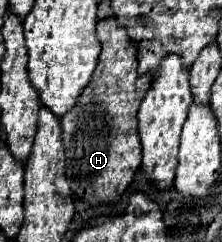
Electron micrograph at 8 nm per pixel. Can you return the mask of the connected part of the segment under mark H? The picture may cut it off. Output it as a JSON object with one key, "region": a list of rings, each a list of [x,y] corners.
{"region":[[[116,17],[98,23],[98,39],[102,53],[98,67],[92,73],[90,85],[78,97],[74,109],[62,117],[62,143],[66,151],[66,177],[72,193],[84,197],[92,205],[116,201],[130,185],[140,167],[140,137],[138,137],[138,105],[148,91],[152,77],[138,75],[136,45],[126,37],[126,29],[118,25]]]}

